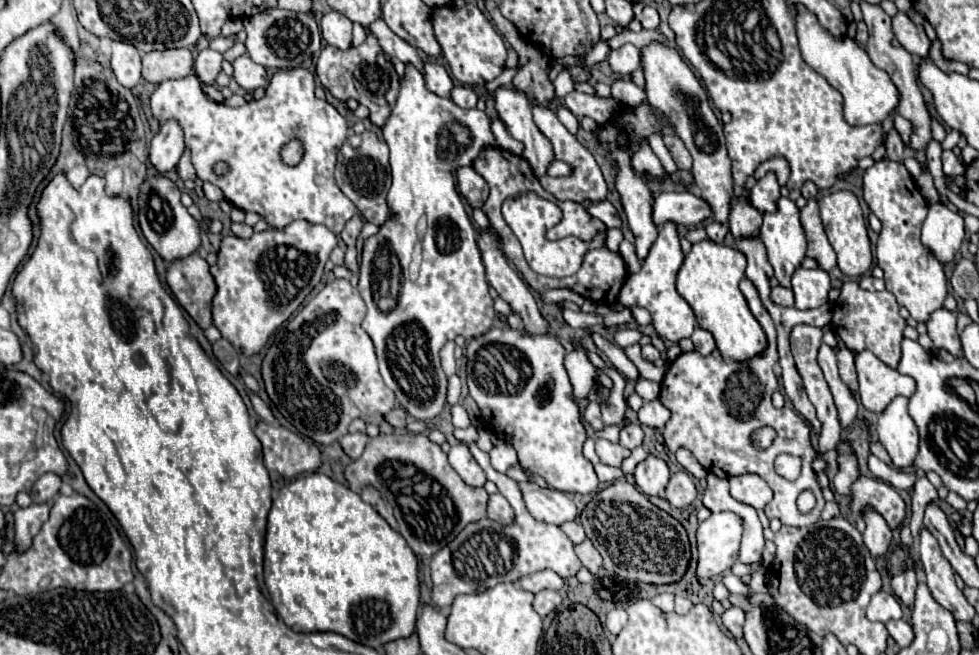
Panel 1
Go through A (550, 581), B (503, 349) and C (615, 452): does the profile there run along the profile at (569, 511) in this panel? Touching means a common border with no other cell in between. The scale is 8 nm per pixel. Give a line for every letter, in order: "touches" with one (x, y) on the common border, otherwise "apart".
A: apart
B: touches (560, 490)
C: apart

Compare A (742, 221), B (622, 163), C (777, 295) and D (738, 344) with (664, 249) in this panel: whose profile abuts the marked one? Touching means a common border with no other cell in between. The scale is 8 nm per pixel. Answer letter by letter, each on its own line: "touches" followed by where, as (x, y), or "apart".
A: apart
B: touches (652, 244)
C: apart
D: touches (682, 295)

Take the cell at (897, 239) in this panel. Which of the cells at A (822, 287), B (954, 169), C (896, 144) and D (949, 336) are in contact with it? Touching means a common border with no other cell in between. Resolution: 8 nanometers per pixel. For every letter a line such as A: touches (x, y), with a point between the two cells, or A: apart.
A: apart
B: apart
C: touches (894, 161)
D: touches (932, 313)

